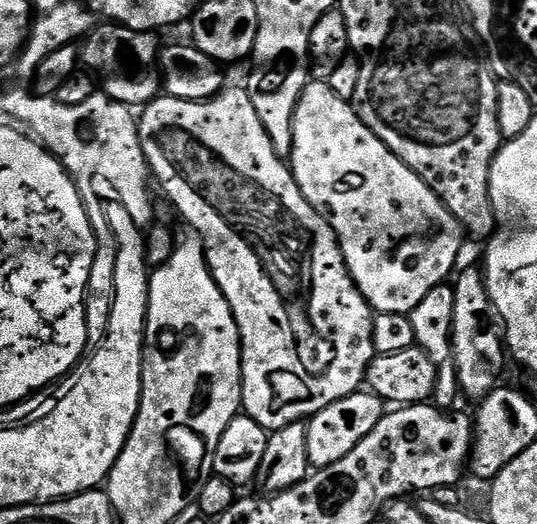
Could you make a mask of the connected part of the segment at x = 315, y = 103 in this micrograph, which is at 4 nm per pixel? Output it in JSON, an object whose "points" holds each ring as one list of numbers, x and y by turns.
{"points":[[309,81,308,86,298,100,296,111,292,117,290,169,294,180,298,184,298,188,302,192,302,196,306,196,308,203,329,222,330,228,336,233,341,251,345,256,345,262,349,268,349,274,376,314,398,312,399,314,407,315,414,308,418,308,418,304,426,296,426,292,430,292,430,288,445,285,453,277,454,271,457,269,456,261,460,258,460,249,463,248,464,242,466,243,465,232,458,224,458,220,449,212,446,204,442,204,440,197,416,173,410,168,406,168,406,164,402,164,402,160,398,160,398,156,394,156,394,152,390,152,390,148,386,148,386,144,382,144,382,140,378,140,378,136,374,136,374,132,370,132,370,128,366,128,364,121,356,114,355,105,352,102,342,100,336,95,334,88,330,88,327,81]]}

